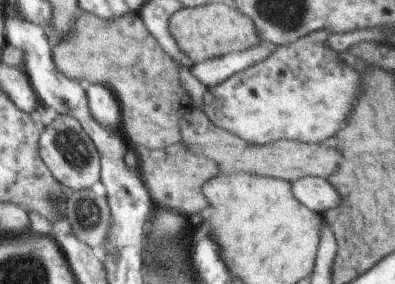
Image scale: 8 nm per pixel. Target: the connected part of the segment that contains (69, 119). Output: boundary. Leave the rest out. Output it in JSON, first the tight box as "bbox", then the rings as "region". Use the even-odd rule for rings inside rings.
{"bbox":[38,114,101,190],"region":[[[59,114],[41,131],[38,149],[54,178],[71,190],[91,188],[101,179],[101,155],[90,134],[82,128],[80,121],[67,114]]]}

